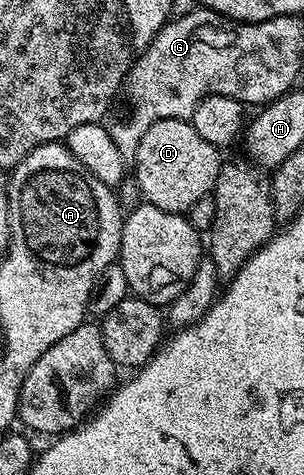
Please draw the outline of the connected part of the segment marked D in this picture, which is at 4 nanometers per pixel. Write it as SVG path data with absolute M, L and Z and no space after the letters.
M169 115L153 123L153 127L141 135L141 143L133 158L133 181L141 197L143 193L142 200L146 204L161 211L186 214L197 199L212 196L221 168L219 157L220 150L205 143L190 120Z

